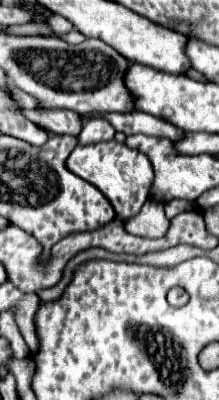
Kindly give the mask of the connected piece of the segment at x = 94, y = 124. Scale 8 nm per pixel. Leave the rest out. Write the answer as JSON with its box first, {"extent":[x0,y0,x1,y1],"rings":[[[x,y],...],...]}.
{"extent":[78,117,114,145],"rings":[[[90,117],[84,121],[84,129],[78,135],[80,145],[98,143],[98,141],[110,141],[114,139],[114,127],[104,117]]]}

